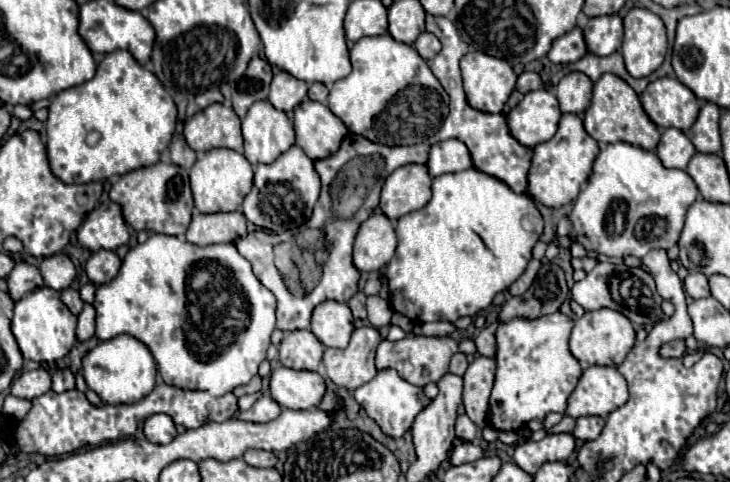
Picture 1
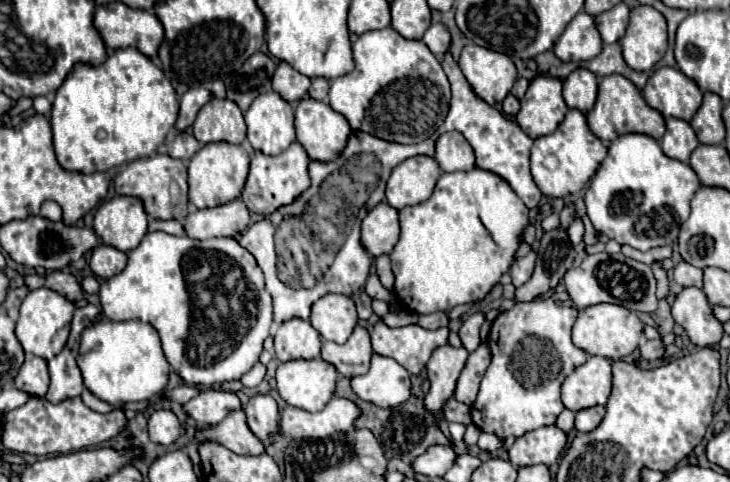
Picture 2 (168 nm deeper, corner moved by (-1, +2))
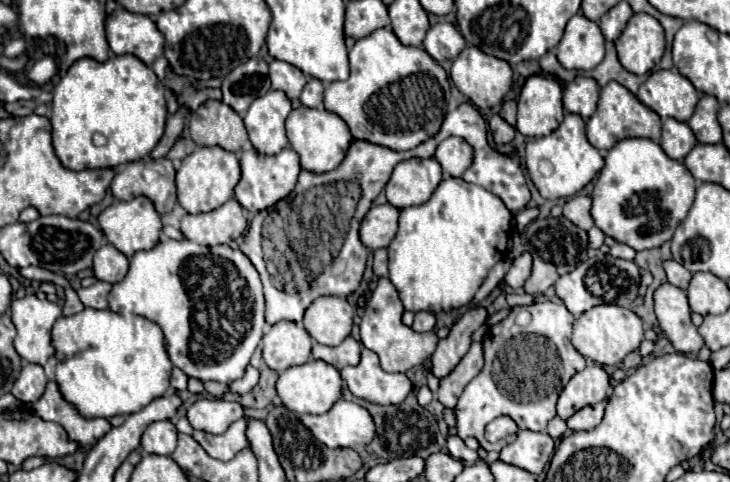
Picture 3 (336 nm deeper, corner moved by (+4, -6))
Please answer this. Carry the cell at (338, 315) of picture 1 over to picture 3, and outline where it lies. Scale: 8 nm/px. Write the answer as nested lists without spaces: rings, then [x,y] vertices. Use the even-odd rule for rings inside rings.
[[[320,296],[304,312],[304,328],[326,346],[338,346],[352,330],[354,308],[346,298]]]

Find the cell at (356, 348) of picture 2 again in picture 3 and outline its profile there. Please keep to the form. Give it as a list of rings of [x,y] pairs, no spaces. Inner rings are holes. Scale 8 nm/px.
[[[348,336],[338,346],[324,346],[324,344],[318,344],[318,342],[312,344],[312,356],[332,364],[338,370],[342,370],[348,364],[352,364],[352,366],[358,364],[360,362],[360,350],[362,350],[360,344],[352,336]]]

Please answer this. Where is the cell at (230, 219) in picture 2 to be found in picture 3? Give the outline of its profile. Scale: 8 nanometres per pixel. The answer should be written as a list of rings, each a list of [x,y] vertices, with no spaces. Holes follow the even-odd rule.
[[[232,198],[220,208],[206,214],[186,214],[182,218],[182,234],[204,246],[230,244],[234,242],[246,228],[248,220],[244,216],[244,208]]]

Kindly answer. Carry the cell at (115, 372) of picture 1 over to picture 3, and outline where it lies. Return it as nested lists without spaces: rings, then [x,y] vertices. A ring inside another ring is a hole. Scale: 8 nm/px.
[[[84,308],[72,316],[60,316],[52,328],[52,346],[56,356],[54,378],[66,402],[70,402],[84,418],[112,418],[116,414],[134,414],[154,398],[164,396],[170,386],[172,362],[168,360],[164,332],[158,324],[144,316],[120,316],[112,310]]]

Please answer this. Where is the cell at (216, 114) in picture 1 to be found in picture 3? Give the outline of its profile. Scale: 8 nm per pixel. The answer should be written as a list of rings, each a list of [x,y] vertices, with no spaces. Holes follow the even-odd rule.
[[[218,100],[204,102],[190,116],[190,136],[198,146],[220,146],[236,152],[248,140],[242,118]]]

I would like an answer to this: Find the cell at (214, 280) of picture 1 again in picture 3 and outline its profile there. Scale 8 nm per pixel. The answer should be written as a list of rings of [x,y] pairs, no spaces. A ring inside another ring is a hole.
[[[162,236],[162,240],[152,250],[136,252],[130,260],[126,278],[112,286],[108,302],[110,310],[118,314],[140,314],[156,322],[166,336],[172,364],[198,380],[232,382],[242,378],[244,368],[248,366],[252,352],[260,344],[266,326],[262,282],[252,262],[238,248],[230,248],[224,244],[200,246],[186,238],[178,242]]]

